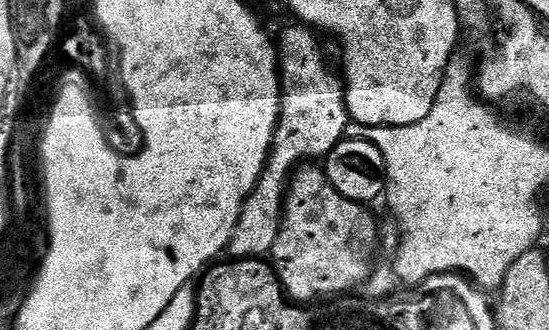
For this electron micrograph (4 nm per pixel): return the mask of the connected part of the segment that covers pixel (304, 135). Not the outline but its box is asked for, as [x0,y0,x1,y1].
[229,24,352,261]

